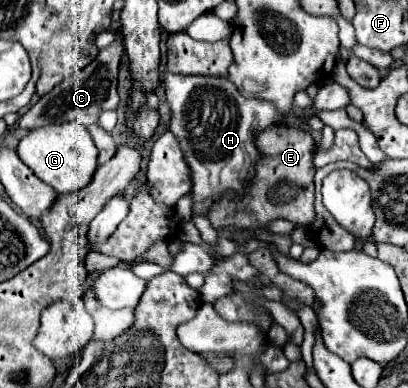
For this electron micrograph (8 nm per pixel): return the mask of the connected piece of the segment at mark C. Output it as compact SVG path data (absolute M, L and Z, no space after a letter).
M120 28L116 31L116 42L102 51L92 64L88 64L82 72L78 72L74 78L64 80L64 84L56 86L48 96L42 96L18 122L18 128L24 132L48 126L48 124L64 124L64 122L80 122L84 126L96 124L100 112L104 110L116 110L118 106L118 92L116 92L116 76L120 58L124 54L123 38Z

